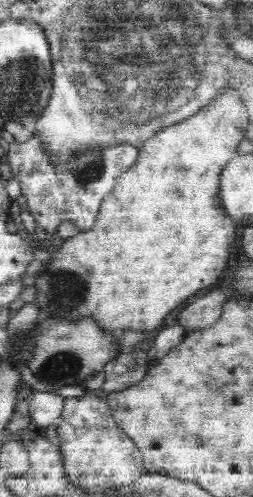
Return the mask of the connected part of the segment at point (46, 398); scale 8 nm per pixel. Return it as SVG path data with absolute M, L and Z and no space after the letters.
M33 391L30 396L30 416L38 427L49 427L62 415L65 398L55 393Z

